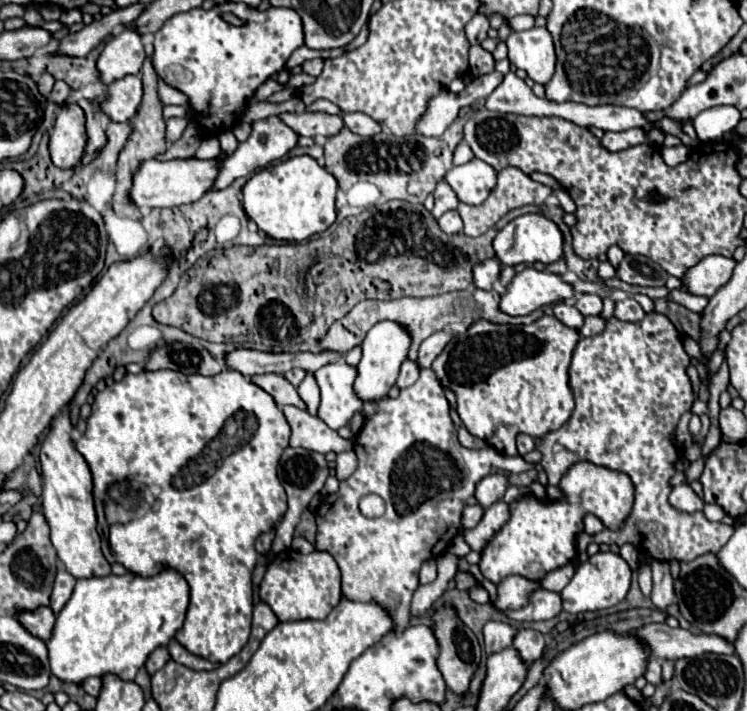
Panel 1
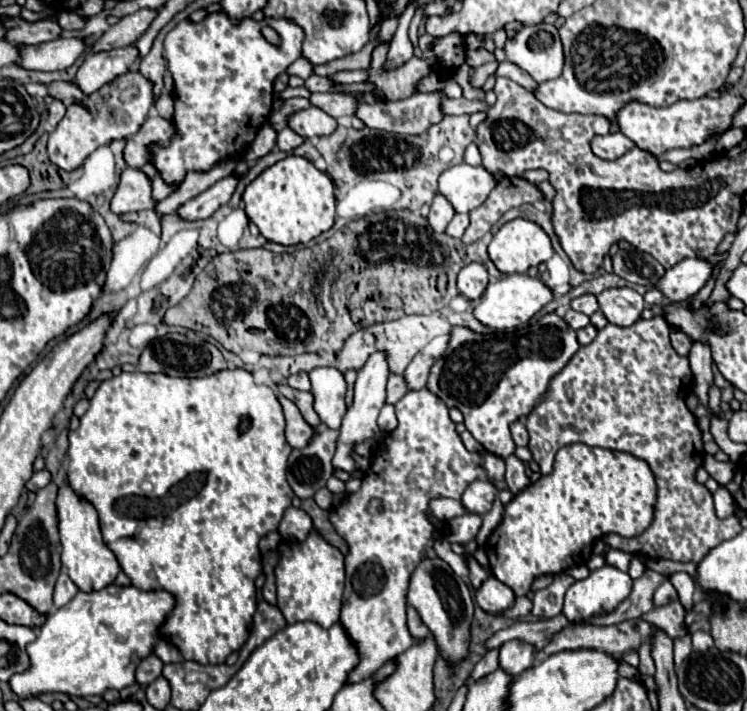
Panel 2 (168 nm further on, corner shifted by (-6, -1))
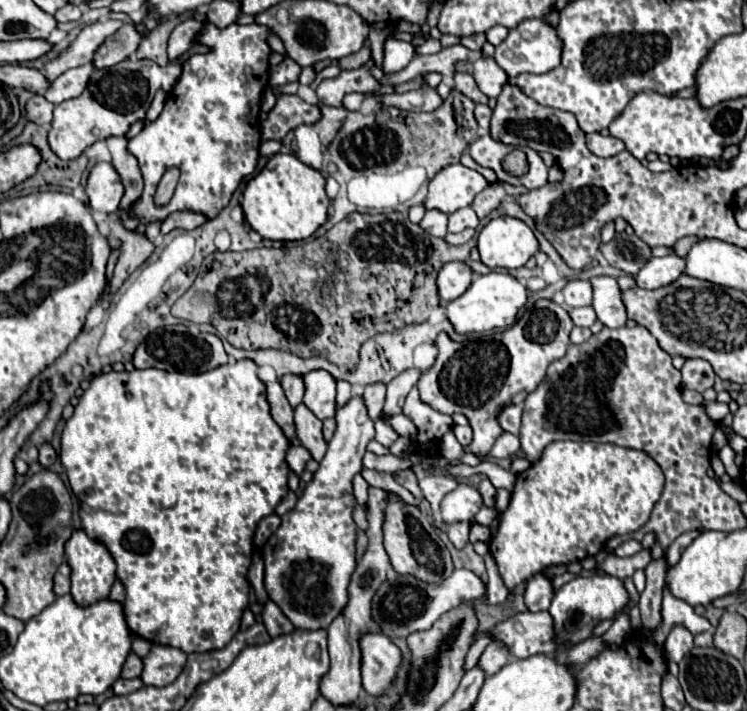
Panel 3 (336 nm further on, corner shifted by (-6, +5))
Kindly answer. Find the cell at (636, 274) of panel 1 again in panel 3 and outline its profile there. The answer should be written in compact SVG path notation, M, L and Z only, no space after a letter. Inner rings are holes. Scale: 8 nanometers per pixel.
M617 233L607 245L601 245L599 251L609 261L609 265L629 275L637 275L639 269L653 257L651 247L647 243L643 243L637 235L625 233Z

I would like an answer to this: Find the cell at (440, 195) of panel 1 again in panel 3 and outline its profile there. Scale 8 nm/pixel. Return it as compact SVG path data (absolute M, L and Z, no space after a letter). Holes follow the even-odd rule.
M429 209L419 225L435 237L445 237L447 235L447 215L439 209Z

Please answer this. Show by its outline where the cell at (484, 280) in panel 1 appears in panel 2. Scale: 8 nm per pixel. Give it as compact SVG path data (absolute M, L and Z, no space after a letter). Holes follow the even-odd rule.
M481 263L465 265L457 275L457 289L469 301L479 301L487 287L487 269Z

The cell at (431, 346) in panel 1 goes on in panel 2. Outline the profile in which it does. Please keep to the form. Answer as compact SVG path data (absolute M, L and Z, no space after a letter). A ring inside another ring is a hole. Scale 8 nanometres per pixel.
M417 355L409 363L409 367L403 371L405 383L409 383L409 391L419 391L421 387L427 385L427 375L431 365L433 365L433 359L421 359L421 355Z

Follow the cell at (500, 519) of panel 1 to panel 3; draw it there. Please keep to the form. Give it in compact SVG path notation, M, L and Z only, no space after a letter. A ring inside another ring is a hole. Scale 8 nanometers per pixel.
M489 479L481 481L481 485L479 485L479 491L481 491L481 495L483 495L485 507L495 507L495 487L491 485L491 481L489 481Z

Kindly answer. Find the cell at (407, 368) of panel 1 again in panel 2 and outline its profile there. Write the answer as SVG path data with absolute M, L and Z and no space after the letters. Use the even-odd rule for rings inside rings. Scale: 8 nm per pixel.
M391 375L391 377L389 377L389 383L387 383L387 399L385 399L385 403L395 405L407 391L409 391L409 389L407 389L407 385L405 385L403 375Z

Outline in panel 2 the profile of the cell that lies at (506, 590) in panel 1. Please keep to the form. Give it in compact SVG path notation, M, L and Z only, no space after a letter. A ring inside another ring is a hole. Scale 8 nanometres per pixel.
M491 577L483 581L479 589L475 589L475 601L483 611L505 611L513 605L515 595L509 587Z

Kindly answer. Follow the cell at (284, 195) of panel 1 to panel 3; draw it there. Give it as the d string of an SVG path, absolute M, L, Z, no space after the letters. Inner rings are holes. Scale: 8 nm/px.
M275 153L267 165L247 183L241 201L245 221L263 239L271 241L307 239L327 221L329 205L331 201L325 191L325 177L317 169L305 165L293 153Z

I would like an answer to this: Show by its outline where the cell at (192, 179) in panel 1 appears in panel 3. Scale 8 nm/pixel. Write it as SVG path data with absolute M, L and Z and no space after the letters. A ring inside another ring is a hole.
M97 163L87 181L87 205L93 211L115 213L123 199L125 187L111 163Z

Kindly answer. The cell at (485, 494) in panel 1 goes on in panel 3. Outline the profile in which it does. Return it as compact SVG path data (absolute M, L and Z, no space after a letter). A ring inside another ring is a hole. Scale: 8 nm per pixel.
M459 483L459 487L451 493L445 495L441 501L441 515L445 523L455 523L455 521L471 521L475 513L481 509L483 497L477 487Z

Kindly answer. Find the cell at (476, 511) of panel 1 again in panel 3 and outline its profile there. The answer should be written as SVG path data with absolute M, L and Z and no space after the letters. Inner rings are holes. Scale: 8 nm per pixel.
M457 521L457 523L451 523L447 527L447 535L449 535L449 539L451 539L451 543L455 547L461 549L469 541L469 529L471 529L471 525L473 525L473 521Z

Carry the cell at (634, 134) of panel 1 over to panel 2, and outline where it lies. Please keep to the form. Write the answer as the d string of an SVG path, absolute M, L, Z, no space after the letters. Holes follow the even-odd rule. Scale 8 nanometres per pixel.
M609 133L609 135L595 135L591 149L597 157L601 159L619 159L621 155L625 155L629 149L633 149L635 143L631 139L627 139L621 133Z

